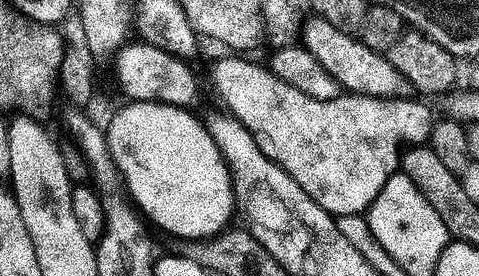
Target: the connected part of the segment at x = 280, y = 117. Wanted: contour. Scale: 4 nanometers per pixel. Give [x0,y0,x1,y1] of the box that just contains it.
[217,55,435,219]

